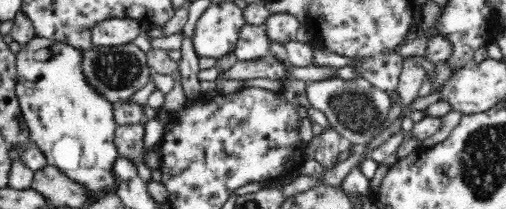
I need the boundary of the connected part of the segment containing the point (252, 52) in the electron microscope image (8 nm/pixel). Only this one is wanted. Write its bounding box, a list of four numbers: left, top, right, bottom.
[234,24,271,61]

